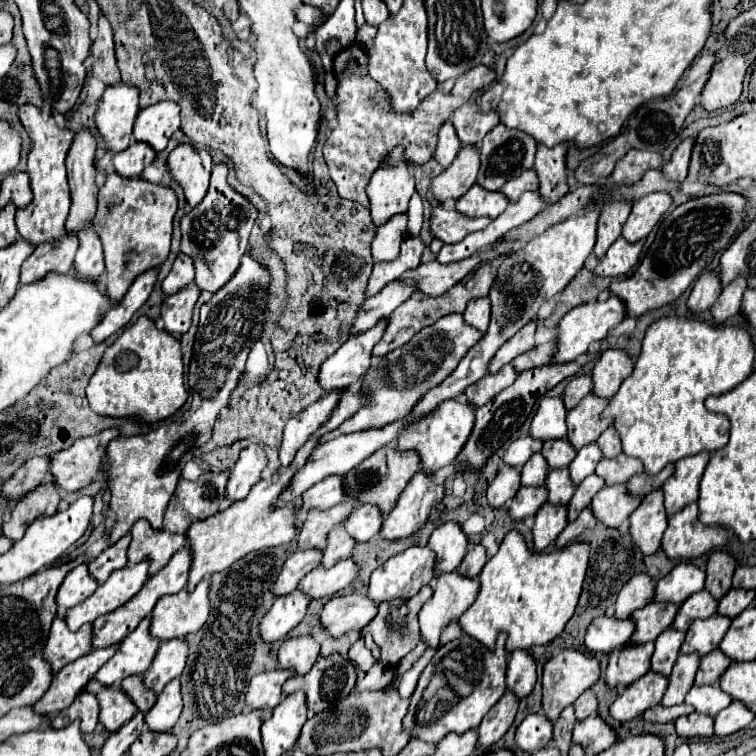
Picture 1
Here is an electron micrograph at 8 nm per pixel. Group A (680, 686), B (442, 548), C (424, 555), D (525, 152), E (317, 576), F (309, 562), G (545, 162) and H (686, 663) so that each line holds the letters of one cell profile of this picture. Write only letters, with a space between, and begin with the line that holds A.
A H
B
C
D
E
F
G

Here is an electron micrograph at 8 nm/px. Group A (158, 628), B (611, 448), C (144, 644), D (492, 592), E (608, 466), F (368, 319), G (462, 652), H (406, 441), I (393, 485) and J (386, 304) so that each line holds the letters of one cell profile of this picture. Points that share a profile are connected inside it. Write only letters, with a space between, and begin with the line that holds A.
A
B
C
D
E
F J
G
H
I

